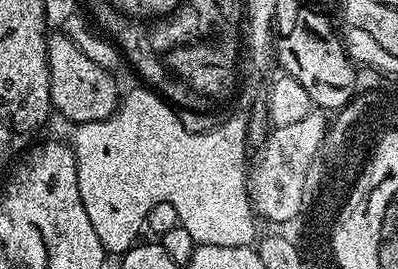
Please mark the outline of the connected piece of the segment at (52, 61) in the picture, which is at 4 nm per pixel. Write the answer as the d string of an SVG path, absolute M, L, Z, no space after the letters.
M58 30L52 31L47 37L47 65L51 75L51 107L56 113L64 112L72 125L107 119L119 107L121 91L115 85L115 76L84 54L69 36Z

